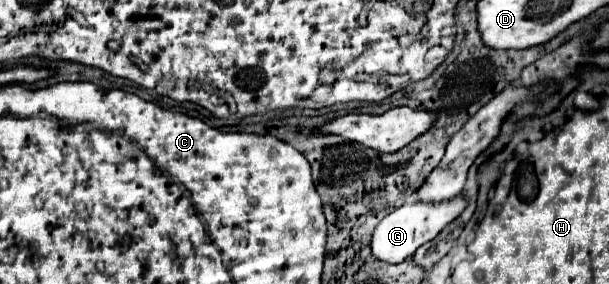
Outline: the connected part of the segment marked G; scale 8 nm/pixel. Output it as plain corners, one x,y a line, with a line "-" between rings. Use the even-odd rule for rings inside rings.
460,194
458,198
450,200
450,202
438,202
438,204
408,204
408,206
400,206
396,210
392,210
386,218
380,220
380,224
376,226
374,234
372,234
372,256
380,262
388,262
388,264
400,264
406,258
410,258
414,254
414,250
418,250
418,246
430,242
430,238
434,238
446,224
450,224
466,206
464,196

